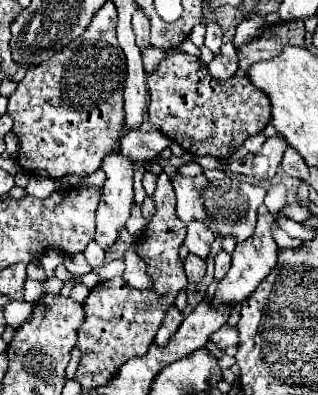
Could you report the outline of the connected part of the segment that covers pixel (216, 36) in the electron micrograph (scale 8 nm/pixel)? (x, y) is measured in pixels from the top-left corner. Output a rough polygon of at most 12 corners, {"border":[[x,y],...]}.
{"border":[[217,22],[207,24],[205,46],[219,54],[223,44],[223,32]]}

